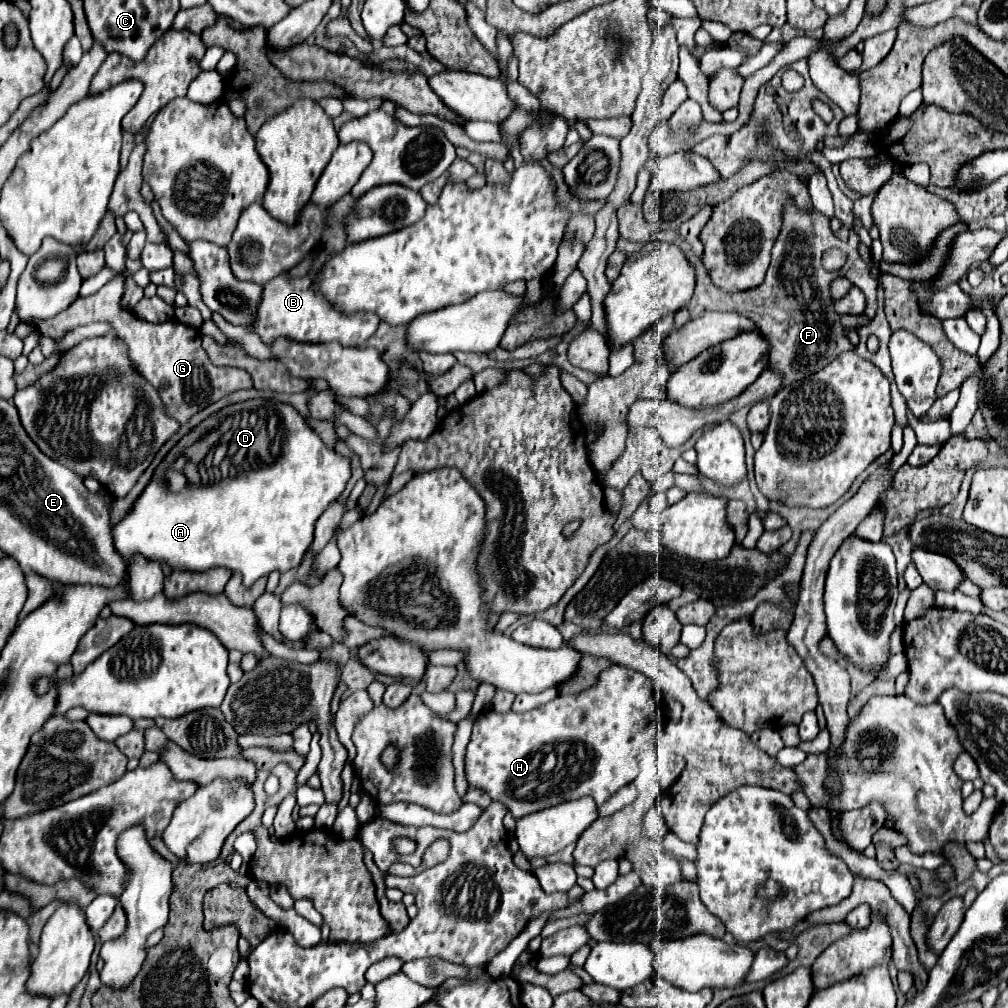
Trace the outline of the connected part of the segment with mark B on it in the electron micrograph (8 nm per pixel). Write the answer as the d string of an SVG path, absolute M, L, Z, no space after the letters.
M314 266L312 272L304 278L290 278L288 274L280 274L268 284L264 284L262 304L258 308L258 320L254 330L260 338L270 344L278 336L288 336L298 342L340 342L344 346L364 346L368 338L378 330L380 318L376 314L358 312L354 316L340 314L334 310L322 296L314 294L312 290L314 280Z

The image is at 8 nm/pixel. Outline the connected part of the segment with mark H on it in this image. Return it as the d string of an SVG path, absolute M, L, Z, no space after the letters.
M612 664L598 674L594 686L580 694L558 696L540 708L520 714L512 710L500 714L484 708L474 720L472 738L466 748L466 780L470 786L490 794L492 800L502 802L516 820L582 796L592 796L600 806L638 776L640 750L655 748L656 732L658 704L652 680L642 672L632 672L632 668Z

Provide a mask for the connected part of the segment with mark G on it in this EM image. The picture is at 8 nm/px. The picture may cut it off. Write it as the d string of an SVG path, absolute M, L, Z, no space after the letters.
M116 276L110 282L106 282L96 294L88 298L78 298L72 302L60 316L54 316L52 320L36 322L40 326L40 332L62 340L70 330L76 326L92 324L92 322L106 322L116 332L116 336L126 344L128 358L132 360L136 372L144 376L160 394L166 414L180 424L184 424L188 418L192 418L196 412L206 408L208 404L220 400L226 394L232 394L240 388L252 388L252 376L244 372L242 368L220 368L214 366L204 348L202 348L202 334L198 328L186 326L178 320L166 320L166 322L148 322L138 318L132 310L122 306L122 294L124 294L124 276Z

